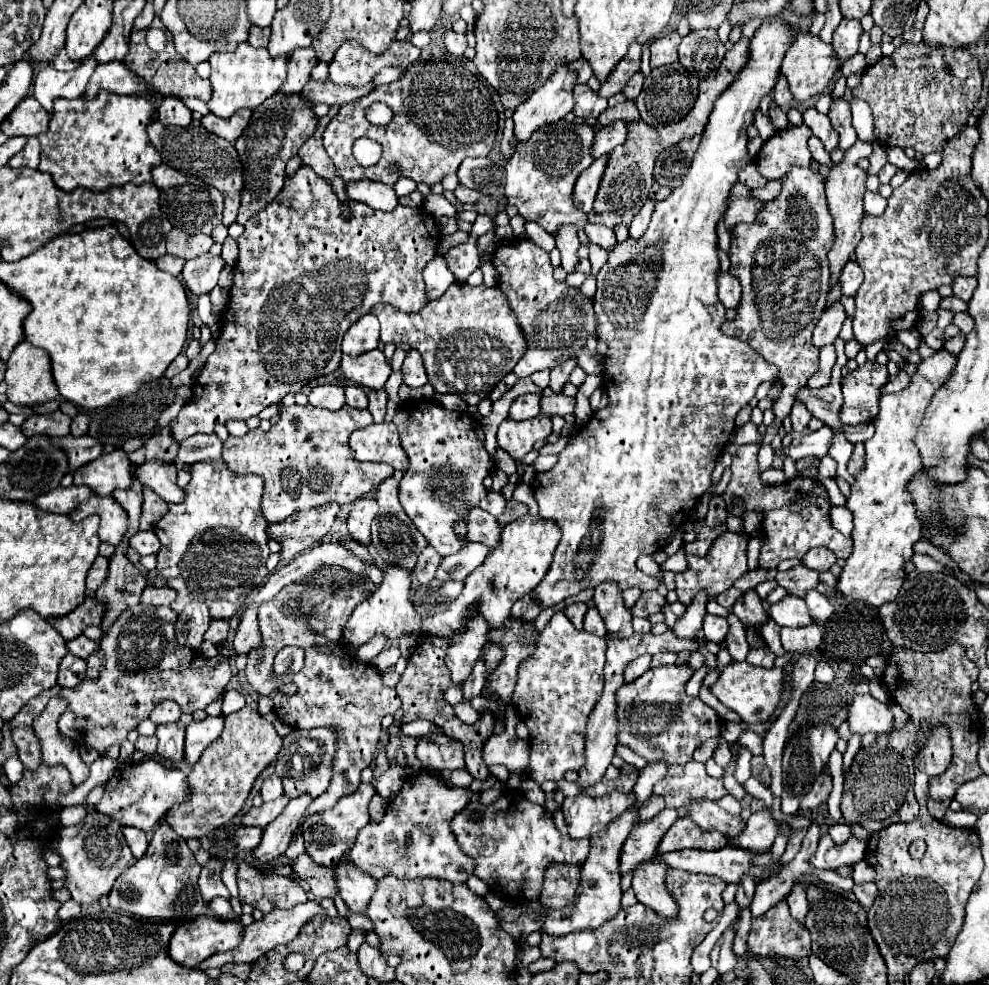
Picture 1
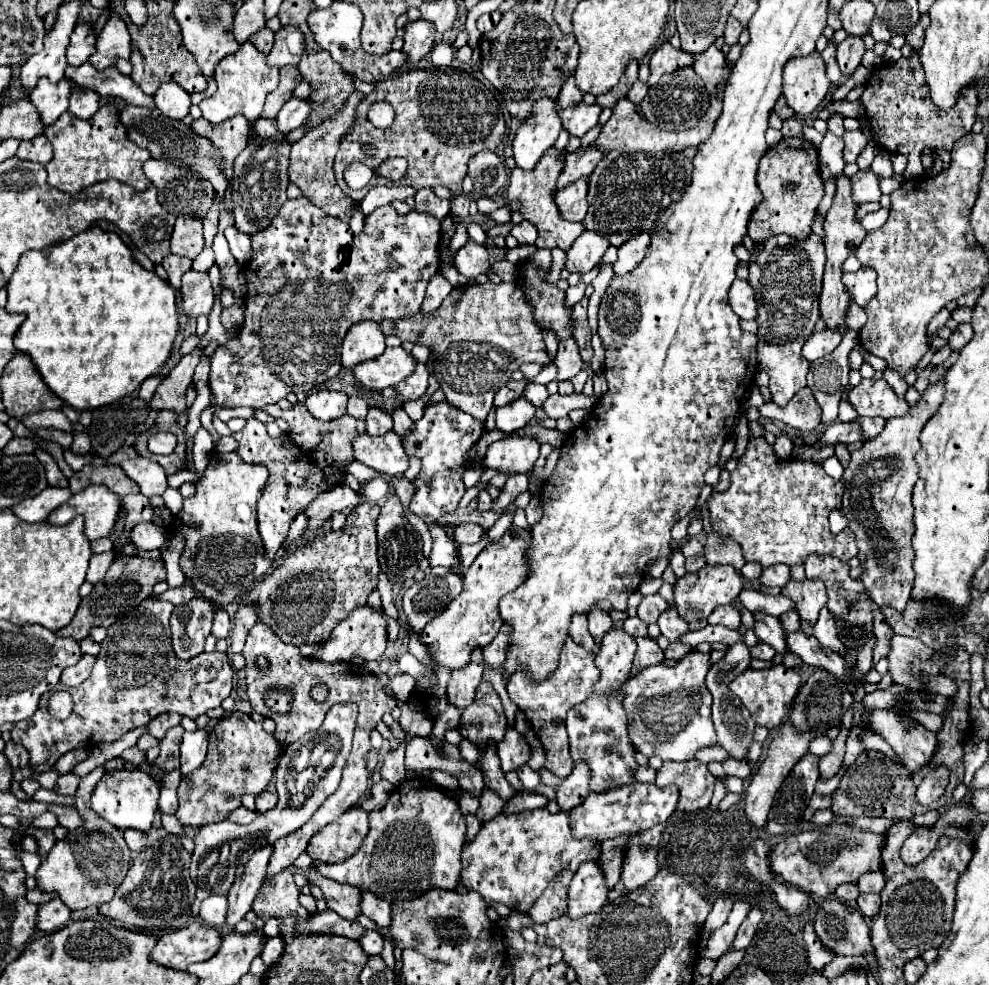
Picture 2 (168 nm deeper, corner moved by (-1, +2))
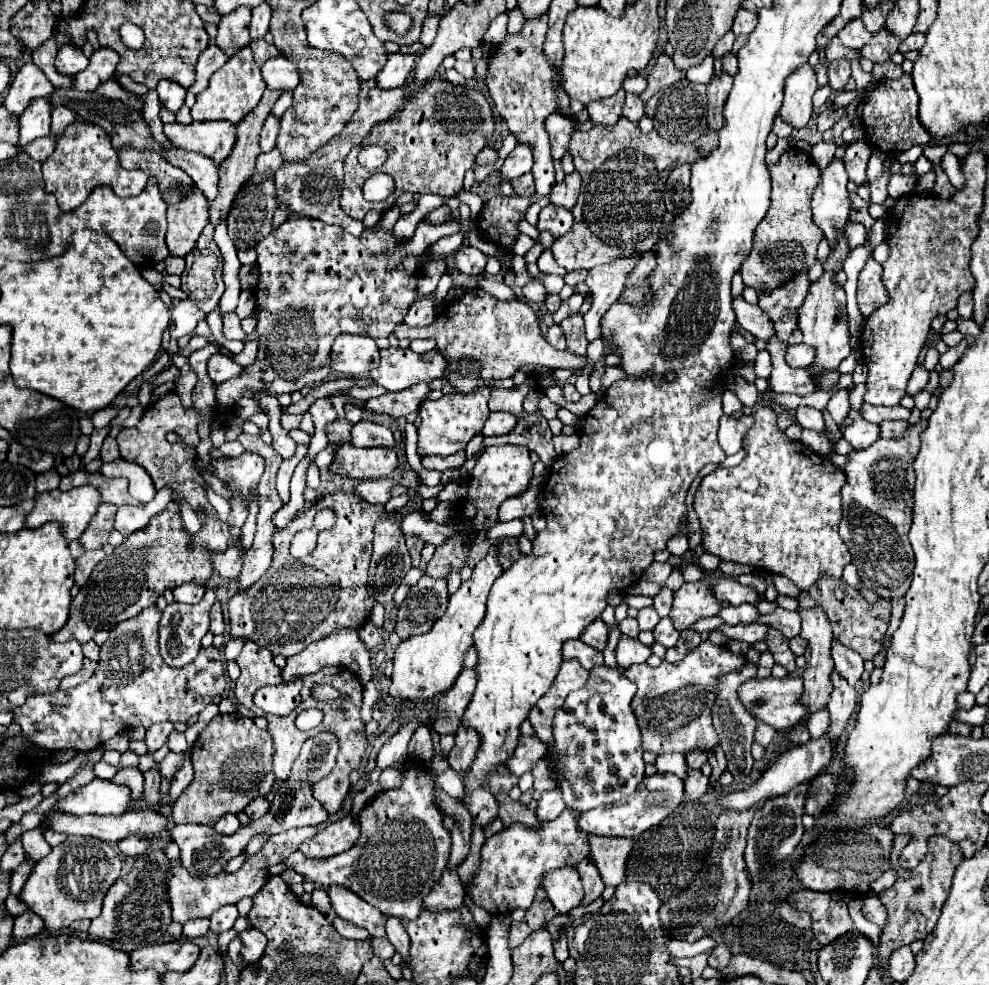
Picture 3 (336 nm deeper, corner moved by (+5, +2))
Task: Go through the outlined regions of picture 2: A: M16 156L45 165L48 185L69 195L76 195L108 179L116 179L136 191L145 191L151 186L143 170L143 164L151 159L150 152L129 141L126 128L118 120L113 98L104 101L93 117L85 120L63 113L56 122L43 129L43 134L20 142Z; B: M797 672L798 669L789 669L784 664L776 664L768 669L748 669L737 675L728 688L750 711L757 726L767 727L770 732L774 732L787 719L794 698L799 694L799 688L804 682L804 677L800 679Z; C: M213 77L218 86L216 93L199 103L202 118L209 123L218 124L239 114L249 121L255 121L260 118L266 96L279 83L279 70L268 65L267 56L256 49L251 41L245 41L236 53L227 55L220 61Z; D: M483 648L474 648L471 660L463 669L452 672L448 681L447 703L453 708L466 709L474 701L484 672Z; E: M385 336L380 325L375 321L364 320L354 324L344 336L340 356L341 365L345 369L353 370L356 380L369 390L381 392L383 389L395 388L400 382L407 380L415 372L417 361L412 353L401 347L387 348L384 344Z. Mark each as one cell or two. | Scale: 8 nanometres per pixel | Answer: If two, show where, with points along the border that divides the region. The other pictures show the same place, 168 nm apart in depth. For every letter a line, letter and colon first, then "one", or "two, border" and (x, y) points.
A: two, border (43, 133), (52, 148), (52, 158), (46, 165)
B: one
C: one
D: one
E: two, border (386, 347), (381, 355), (357, 364), (352, 369)

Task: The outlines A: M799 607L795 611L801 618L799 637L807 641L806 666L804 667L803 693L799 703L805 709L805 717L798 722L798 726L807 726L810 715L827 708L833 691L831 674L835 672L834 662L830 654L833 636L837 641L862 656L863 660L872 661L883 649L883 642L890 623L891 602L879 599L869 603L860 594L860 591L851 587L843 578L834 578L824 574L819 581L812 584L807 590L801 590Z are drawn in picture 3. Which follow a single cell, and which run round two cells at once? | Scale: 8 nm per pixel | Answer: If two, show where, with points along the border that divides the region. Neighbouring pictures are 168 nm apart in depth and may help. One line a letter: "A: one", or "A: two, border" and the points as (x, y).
A: two, border (799, 606), (819, 606), (827, 617), (833, 635)

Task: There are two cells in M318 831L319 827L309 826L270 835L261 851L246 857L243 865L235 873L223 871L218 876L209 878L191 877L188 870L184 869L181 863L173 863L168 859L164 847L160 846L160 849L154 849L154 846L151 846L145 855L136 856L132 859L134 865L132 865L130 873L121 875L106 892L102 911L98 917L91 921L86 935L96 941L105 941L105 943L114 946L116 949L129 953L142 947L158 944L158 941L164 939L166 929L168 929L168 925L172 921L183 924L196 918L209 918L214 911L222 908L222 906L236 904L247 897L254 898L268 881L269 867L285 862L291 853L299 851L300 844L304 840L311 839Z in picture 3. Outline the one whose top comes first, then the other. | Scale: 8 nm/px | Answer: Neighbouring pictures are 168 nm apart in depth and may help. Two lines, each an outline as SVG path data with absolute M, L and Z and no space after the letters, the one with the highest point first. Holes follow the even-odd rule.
M319 827L289 829L288 831L270 835L261 851L248 856L243 865L235 872L223 871L216 877L193 878L181 863L174 863L167 877L167 892L172 908L172 919L177 923L187 923L196 918L209 918L222 906L236 904L244 898L254 898L269 878L269 867L285 862L291 853L299 851L300 844L318 833Z
M151 846L145 855L136 856L132 861L134 865L132 865L130 873L121 875L106 892L102 911L98 917L91 921L86 934L91 939L105 941L105 943L114 946L116 949L129 953L142 947L158 944L158 941L164 939L166 929L173 921L172 908L167 892L167 877L174 863L168 859L164 847L160 846L160 849L154 849L154 846Z

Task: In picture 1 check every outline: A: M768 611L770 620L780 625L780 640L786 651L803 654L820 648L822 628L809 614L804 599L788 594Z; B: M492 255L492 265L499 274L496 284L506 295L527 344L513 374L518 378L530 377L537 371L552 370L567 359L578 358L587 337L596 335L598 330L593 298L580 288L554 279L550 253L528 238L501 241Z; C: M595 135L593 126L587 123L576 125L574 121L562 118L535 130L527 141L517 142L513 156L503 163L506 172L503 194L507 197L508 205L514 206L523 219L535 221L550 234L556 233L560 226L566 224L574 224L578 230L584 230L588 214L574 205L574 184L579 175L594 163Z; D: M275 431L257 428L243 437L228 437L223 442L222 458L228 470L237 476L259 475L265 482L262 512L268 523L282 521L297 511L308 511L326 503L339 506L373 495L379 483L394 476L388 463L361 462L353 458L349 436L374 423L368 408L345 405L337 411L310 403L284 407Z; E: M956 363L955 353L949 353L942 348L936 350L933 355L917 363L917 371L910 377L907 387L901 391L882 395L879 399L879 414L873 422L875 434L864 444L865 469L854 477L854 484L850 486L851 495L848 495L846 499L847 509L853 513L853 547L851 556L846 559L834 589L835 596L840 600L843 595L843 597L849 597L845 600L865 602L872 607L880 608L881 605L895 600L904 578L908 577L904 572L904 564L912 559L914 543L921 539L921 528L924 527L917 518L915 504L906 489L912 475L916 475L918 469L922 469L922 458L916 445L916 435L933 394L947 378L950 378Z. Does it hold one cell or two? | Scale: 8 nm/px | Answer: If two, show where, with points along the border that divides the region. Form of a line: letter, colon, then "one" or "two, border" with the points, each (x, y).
A: two, border (816, 623), (794, 627), (780, 626)
B: one
C: one
D: one
E: one

